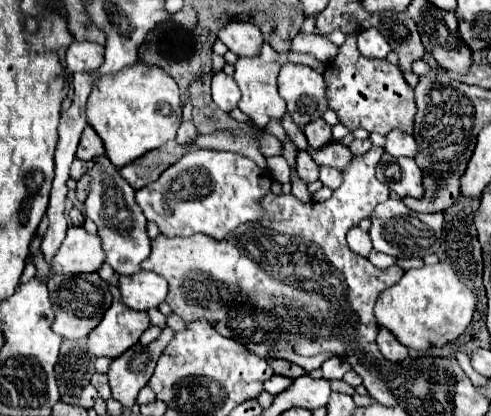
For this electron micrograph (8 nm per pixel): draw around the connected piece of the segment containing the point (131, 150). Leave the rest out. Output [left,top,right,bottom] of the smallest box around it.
[86,65,182,167]

